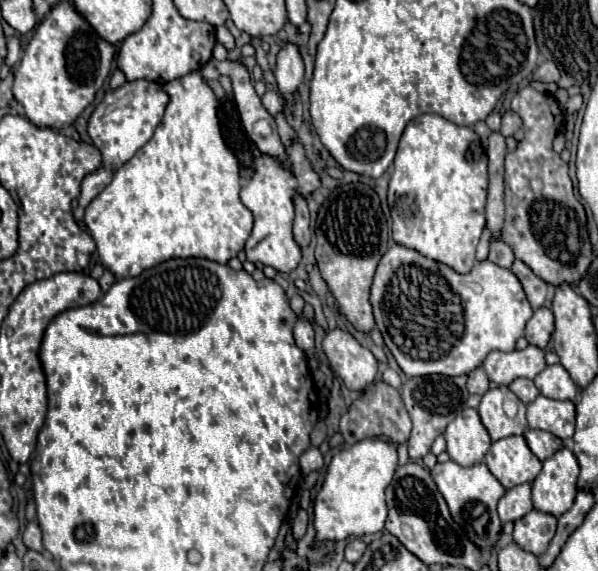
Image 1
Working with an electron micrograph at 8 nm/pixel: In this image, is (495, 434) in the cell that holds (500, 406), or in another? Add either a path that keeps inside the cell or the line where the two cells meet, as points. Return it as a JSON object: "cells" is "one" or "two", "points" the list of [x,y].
{"cells":"one","points":[[496,420]]}

